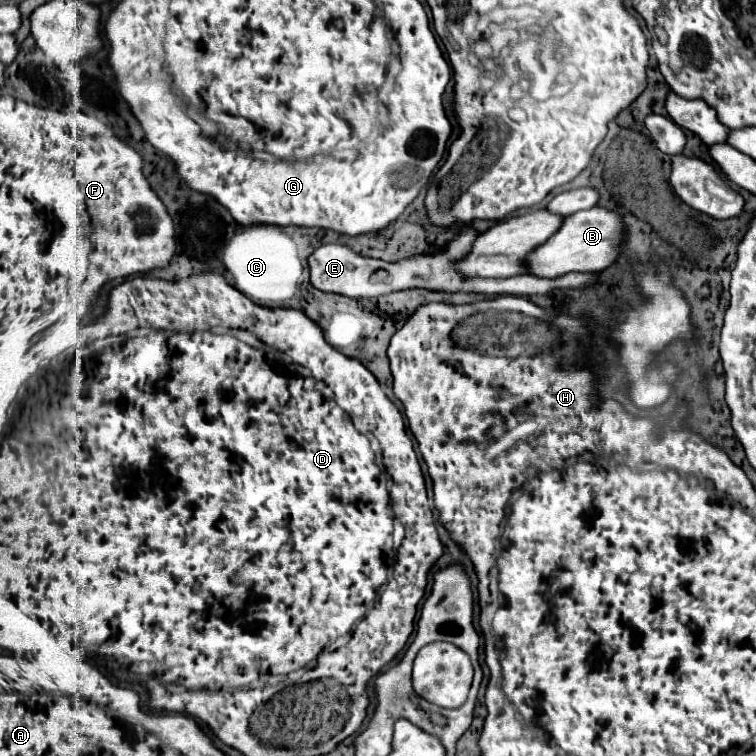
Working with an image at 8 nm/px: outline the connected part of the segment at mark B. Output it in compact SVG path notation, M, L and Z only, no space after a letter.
M593 207L593 209L579 211L563 219L559 231L555 231L551 241L527 253L527 259L523 259L523 263L529 275L541 277L541 279L557 279L573 271L575 273L599 273L617 259L623 239L625 239L625 225L621 217L603 207Z

